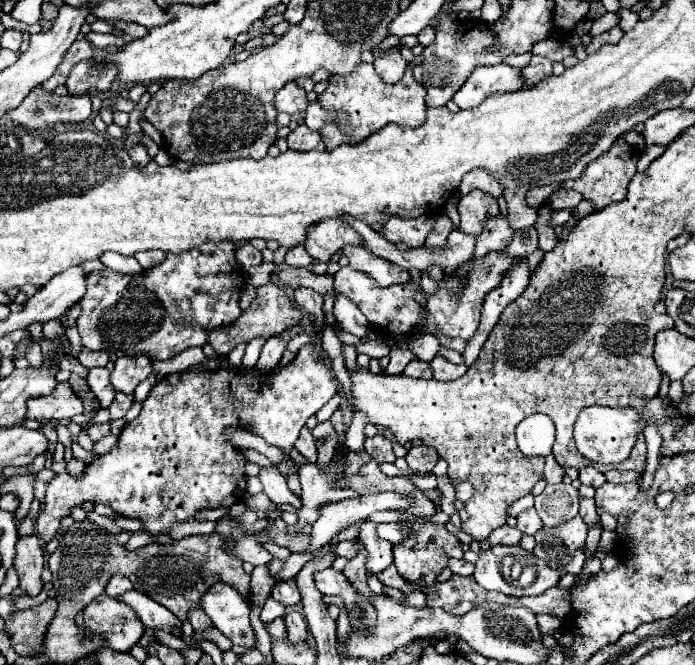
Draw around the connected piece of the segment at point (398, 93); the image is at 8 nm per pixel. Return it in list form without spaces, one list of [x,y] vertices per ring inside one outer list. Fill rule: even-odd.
[[[361,63],[353,75],[331,75],[327,89],[319,95],[319,105],[329,113],[323,129],[319,131],[323,137],[326,149],[333,151],[335,147],[349,143],[355,145],[369,137],[371,133],[379,131],[387,123],[397,123],[403,127],[421,127],[427,119],[427,105],[425,105],[425,87],[413,77],[411,65],[407,67],[403,79],[395,85],[387,85],[379,79],[373,65]],[[343,111],[347,115],[347,125],[339,125],[335,113]]]

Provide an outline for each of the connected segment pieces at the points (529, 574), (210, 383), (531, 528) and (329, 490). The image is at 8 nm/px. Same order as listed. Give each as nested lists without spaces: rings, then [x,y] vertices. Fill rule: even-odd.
[[[497,545],[491,547],[487,551],[479,553],[479,559],[475,563],[475,571],[473,577],[475,581],[483,587],[483,589],[493,589],[493,591],[501,591],[505,595],[511,597],[523,597],[523,595],[537,595],[543,593],[545,589],[553,587],[559,583],[561,579],[561,571],[559,569],[551,569],[547,567],[539,557],[535,557],[533,553],[525,551],[523,547],[509,547],[509,545]],[[491,577],[493,577],[493,585],[491,585]]]
[[[311,343],[301,347],[301,351],[297,353],[295,361],[289,367],[263,379],[263,385],[265,385],[263,391],[251,391],[247,385],[247,377],[233,369],[203,371],[203,373],[173,373],[163,377],[151,389],[149,397],[143,401],[141,415],[125,425],[117,445],[109,453],[95,457],[91,463],[87,463],[81,477],[73,477],[67,471],[63,471],[57,473],[47,483],[45,507],[35,519],[37,535],[45,543],[49,543],[59,533],[61,519],[69,517],[71,511],[75,507],[81,507],[85,501],[103,503],[125,517],[139,519],[145,523],[145,531],[155,535],[167,533],[167,529],[173,523],[192,518],[201,509],[231,507],[235,501],[241,501],[247,485],[245,475],[247,459],[239,447],[233,447],[225,441],[223,437],[225,427],[237,425],[245,429],[255,429],[255,433],[263,437],[267,443],[281,447],[283,451],[289,453],[307,419],[315,415],[339,391],[329,361],[321,357]]]
[[[533,507],[517,515],[517,529],[519,529],[521,533],[525,533],[525,535],[535,535],[541,527],[543,527],[543,521],[541,521],[541,517],[537,515],[537,511],[535,511]]]
[[[307,463],[303,467],[299,467],[299,479],[301,479],[301,487],[303,487],[303,507],[299,509],[299,523],[289,527],[289,533],[299,533],[301,527],[305,523],[313,523],[313,519],[317,519],[319,511],[317,507],[329,503],[329,501],[339,501],[341,499],[355,498],[359,494],[352,489],[341,489],[335,487],[331,481],[335,473],[321,473],[317,465]]]

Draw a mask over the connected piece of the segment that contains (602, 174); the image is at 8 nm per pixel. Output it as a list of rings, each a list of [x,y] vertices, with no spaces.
[[[617,139],[607,153],[603,153],[593,163],[589,163],[589,167],[583,171],[581,179],[567,181],[563,185],[547,185],[547,187],[533,189],[533,207],[539,209],[553,191],[557,191],[559,187],[567,187],[567,189],[579,191],[583,195],[583,199],[589,199],[593,203],[595,209],[603,209],[603,207],[607,207],[607,205],[611,205],[615,201],[621,201],[625,197],[627,185],[629,185],[629,181],[633,179],[633,175],[637,171],[637,161],[639,161],[639,151],[633,149],[625,139]]]

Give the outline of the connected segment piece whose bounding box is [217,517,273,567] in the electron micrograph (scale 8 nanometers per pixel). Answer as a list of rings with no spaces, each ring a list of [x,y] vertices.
[[[223,517],[223,519],[219,519],[219,525],[217,525],[217,533],[221,533],[225,537],[227,547],[237,557],[241,557],[243,561],[247,561],[255,567],[269,565],[273,561],[273,555],[267,549],[263,549],[249,533],[245,533],[239,527],[231,527],[229,521],[231,521],[231,517]]]

